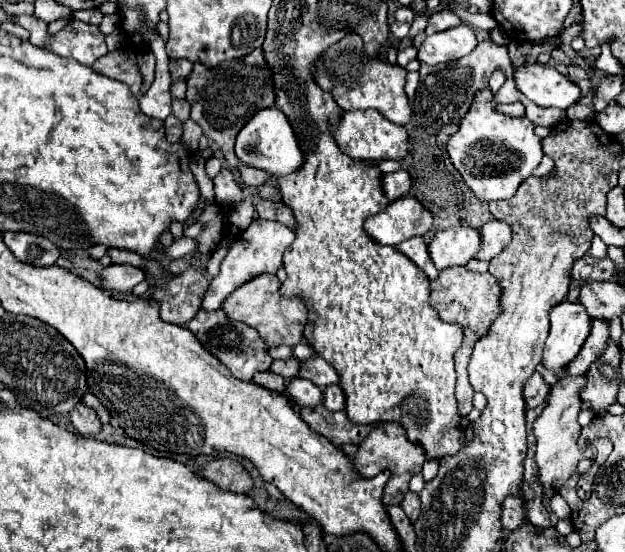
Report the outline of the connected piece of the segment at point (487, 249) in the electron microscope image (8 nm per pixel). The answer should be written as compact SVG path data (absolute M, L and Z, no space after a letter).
M491 220L491 222L483 224L479 228L479 234L481 234L481 248L475 254L477 260L495 258L499 252L503 252L503 248L511 240L511 228L507 228L507 224L499 222L499 220Z

